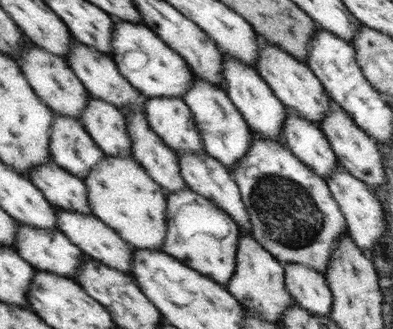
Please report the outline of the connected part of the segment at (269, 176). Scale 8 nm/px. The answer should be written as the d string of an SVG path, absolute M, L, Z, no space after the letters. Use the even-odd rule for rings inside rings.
M253 133L253 142L245 160L241 160L230 170L233 181L239 187L239 193L252 226L252 235L257 242L273 255L279 263L299 263L313 267L323 273L328 268L329 260L339 244L338 240L348 232L347 223L337 201L331 196L329 185L324 178L295 157L288 149L281 148L281 144L267 140L265 136Z

